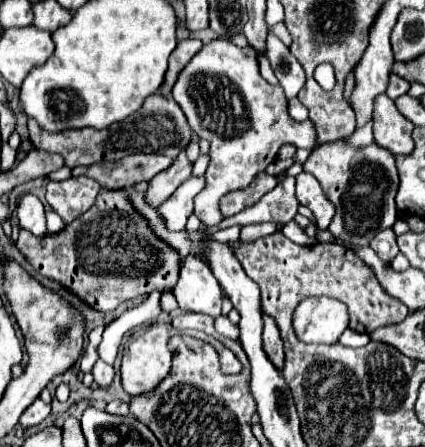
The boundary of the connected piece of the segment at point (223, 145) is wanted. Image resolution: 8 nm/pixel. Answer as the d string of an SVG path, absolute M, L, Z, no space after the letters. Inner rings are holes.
M216 38L184 66L172 88L172 98L184 110L190 128L210 142L210 164L206 170L206 186L194 198L194 214L204 226L218 226L222 214L218 208L220 196L246 188L258 172L264 172L274 162L282 144L294 144L296 148L316 148L314 124L310 120L296 122L286 110L286 96L280 86L268 84L258 72L256 52L246 46L238 48L230 40ZM230 86L240 88L242 102L248 114L248 130L230 136Z

